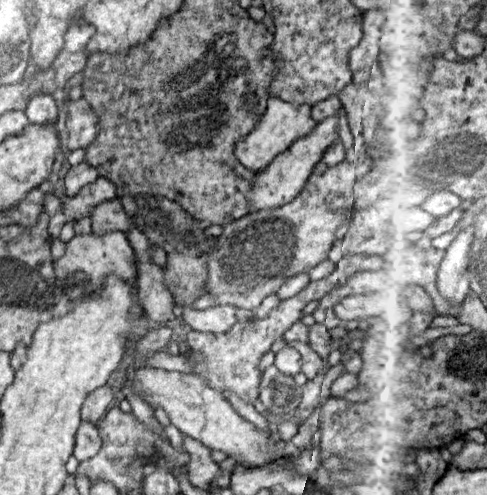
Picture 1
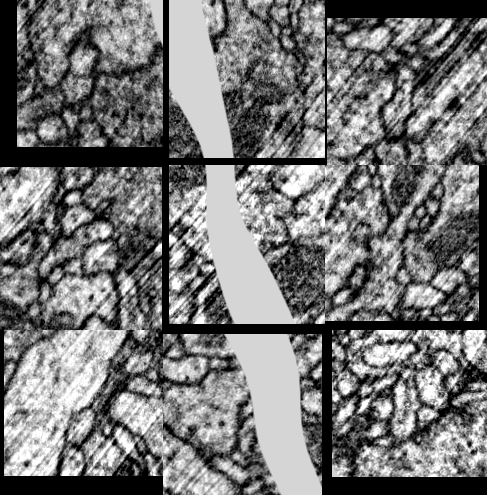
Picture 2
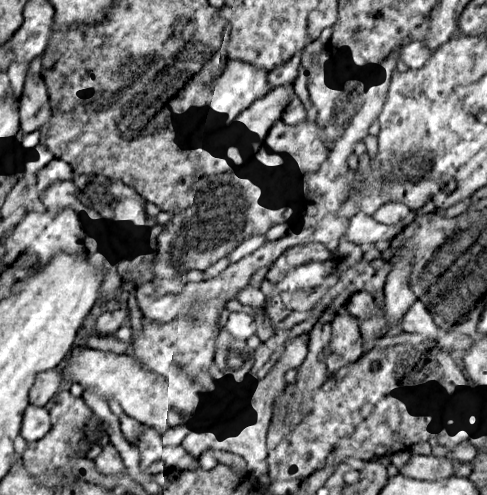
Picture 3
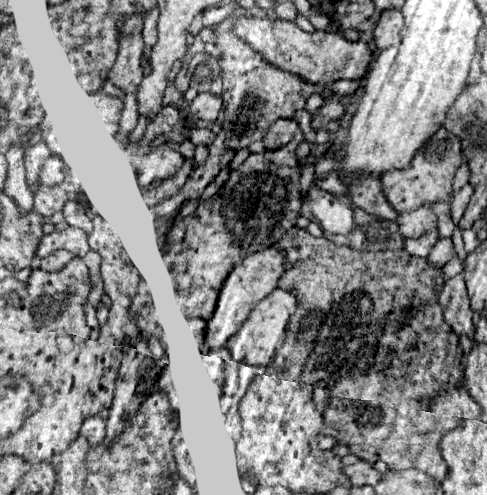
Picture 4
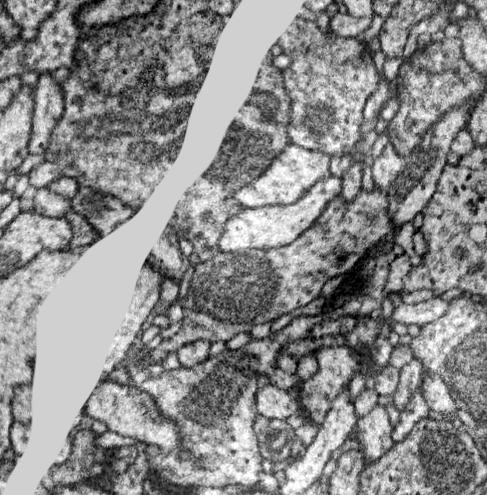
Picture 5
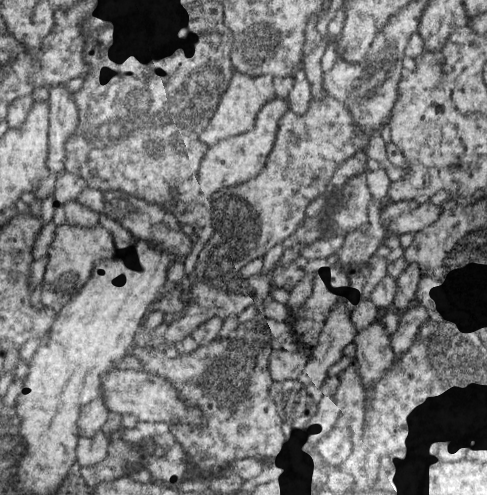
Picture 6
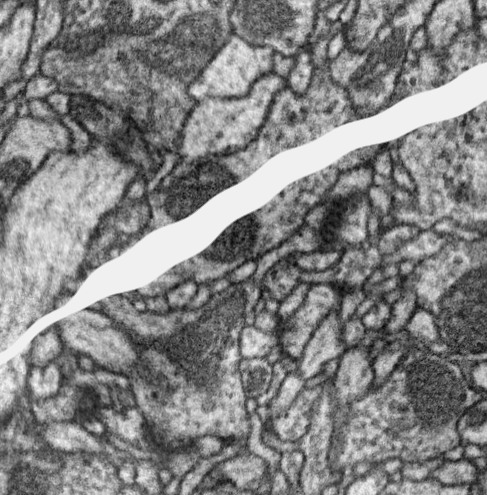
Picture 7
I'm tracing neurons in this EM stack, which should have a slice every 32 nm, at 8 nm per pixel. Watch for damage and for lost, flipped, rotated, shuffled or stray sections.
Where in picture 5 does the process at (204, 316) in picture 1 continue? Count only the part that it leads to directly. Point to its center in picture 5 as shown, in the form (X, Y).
(193, 354)

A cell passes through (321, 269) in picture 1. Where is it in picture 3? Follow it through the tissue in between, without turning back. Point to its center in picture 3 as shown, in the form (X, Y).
(278, 231)

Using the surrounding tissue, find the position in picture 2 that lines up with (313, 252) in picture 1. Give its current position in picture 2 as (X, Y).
(336, 278)

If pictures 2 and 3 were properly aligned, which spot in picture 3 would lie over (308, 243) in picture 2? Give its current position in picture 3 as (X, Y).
(224, 176)

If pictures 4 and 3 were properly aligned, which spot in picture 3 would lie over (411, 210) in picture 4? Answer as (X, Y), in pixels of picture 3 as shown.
(59, 206)

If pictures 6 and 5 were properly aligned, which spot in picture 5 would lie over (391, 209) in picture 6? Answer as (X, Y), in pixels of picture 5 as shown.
(404, 297)

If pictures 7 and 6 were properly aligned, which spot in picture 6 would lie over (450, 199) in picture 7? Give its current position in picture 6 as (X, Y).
(446, 172)

